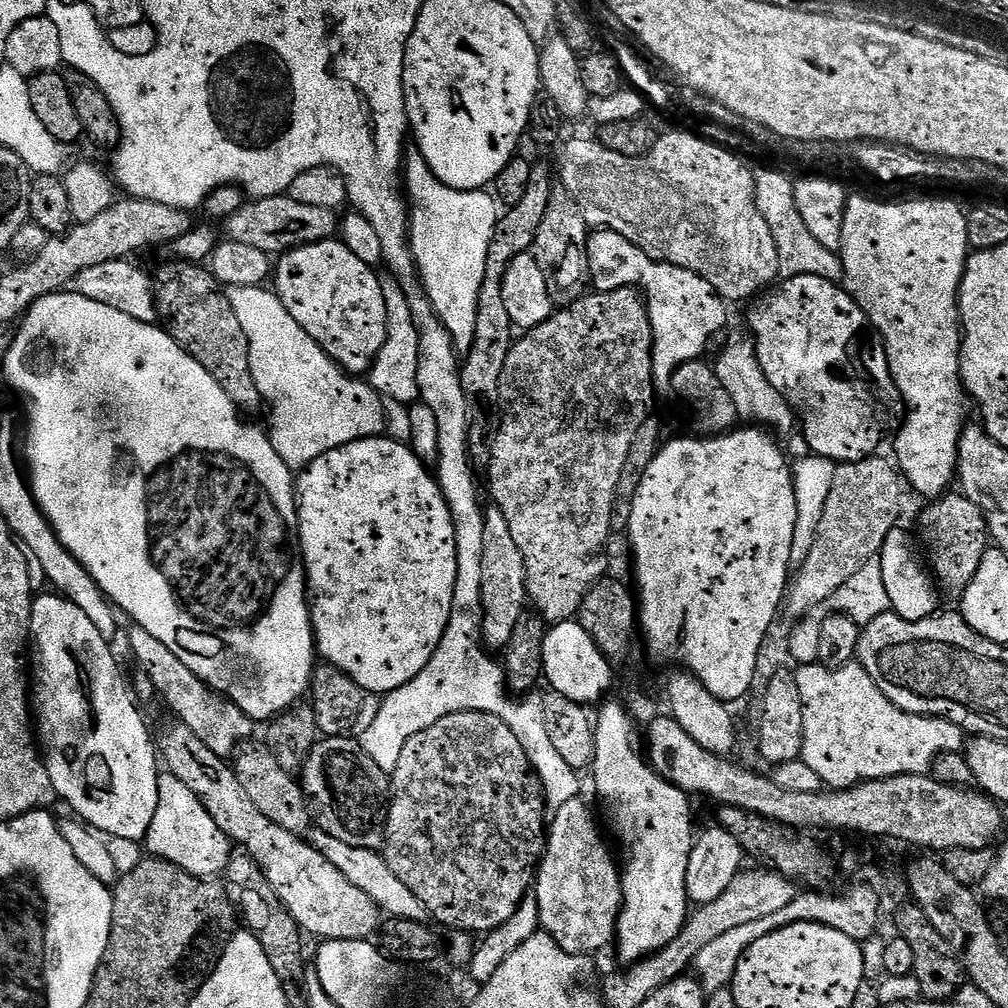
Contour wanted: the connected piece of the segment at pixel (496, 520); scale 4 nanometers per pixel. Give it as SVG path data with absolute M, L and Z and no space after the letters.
M485 507L480 612L482 613L482 640L489 649L507 648L514 626L517 625L518 618L521 617L528 603L526 566L522 562L522 550L518 550L518 545L514 543L514 534L510 534L510 522L506 522L506 514L502 514L500 508Z

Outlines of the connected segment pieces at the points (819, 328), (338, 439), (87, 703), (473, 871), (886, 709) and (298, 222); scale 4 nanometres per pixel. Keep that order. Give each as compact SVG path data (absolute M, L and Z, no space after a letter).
M789 276L781 279L775 286L769 287L763 294L757 295L751 301L750 307L752 309L748 312L748 324L752 327L752 332L750 332L751 339L756 341L758 362L762 362L762 370L766 374L770 386L774 386L774 390L778 390L778 394L782 394L788 399L788 405L792 407L793 413L798 417L802 428L804 424L804 440L808 443L807 451L818 456L824 456L827 460L833 462L865 460L867 456L873 455L879 449L876 447L884 440L884 431L892 423L894 423L893 425L897 423L898 417L902 412L902 401L894 378L890 374L888 355L884 349L884 342L881 340L879 332L868 321L868 316L857 306L856 301L848 295L847 291L839 283L826 278Z
M267 287L232 288L228 292L228 301L232 304L234 314L238 314L238 322L242 322L242 330L250 346L250 370L254 374L254 382L260 391L261 401L272 411L272 428L270 435L274 450L278 450L278 458L286 462L286 466L293 470L303 470L314 462L314 458L322 458L322 454L330 454L330 450L338 450L338 446L346 446L350 442L365 440L371 436L381 435L380 429L380 393L366 390L363 379L349 374L330 359L290 318L290 310L282 306L275 291Z
M51 594L52 596L37 595L32 601L32 639L34 645L34 675L30 680L30 704L34 709L34 724L38 729L38 740L42 745L42 755L44 765L48 768L50 782L54 782L54 790L61 801L65 800L83 823L91 826L95 831L105 832L118 838L130 838L137 842L143 841L147 837L150 822L154 822L154 814L158 810L158 782L160 781L161 769L156 768L158 764L158 748L154 743L154 736L148 733L148 724L140 714L141 705L134 695L133 689L124 681L124 676L120 673L120 668L116 665L116 656L112 653L113 645L98 632L94 623L86 618L74 604L61 594Z
M455 712L455 713L454 713L454 714L450 714L450 715L449 715L449 716L447 716L447 717L446 717L446 718L442 718L442 719L441 719L441 720L439 720L439 721L438 721L438 722L434 722L434 726L430 726L430 727L429 727L429 728L427 728L427 729L426 729L426 731L424 731L424 733L423 733L423 734L421 734L421 735L420 735L420 736L419 736L419 737L418 737L418 745L419 745L419 744L420 744L420 764L408 764L408 763L405 763L405 764L404 764L404 765L403 765L403 767L401 767L401 768L400 768L400 769L399 769L399 772L398 772L398 777L399 777L399 776L400 776L400 796L396 796L396 795L393 795L393 796L392 796L392 797L391 797L391 799L389 799L389 801L388 801L388 806L387 806L387 809L386 809L386 823L385 823L385 826L384 826L384 839L383 839L383 841L382 841L382 855L383 855L383 857L384 857L384 861L385 861L385 862L386 862L386 863L388 863L388 865L389 865L389 866L390 866L390 870L394 870L394 874L398 874L398 878L402 878L402 882L406 882L406 886L407 886L407 887L408 887L408 889L409 889L409 890L411 890L411 892L412 892L412 893L414 893L414 895L415 895L415 896L416 896L416 897L418 897L418 898L419 898L419 900L421 900L421 901L422 901L422 903L424 903L424 906L425 906L425 908L427 908L427 909L428 909L428 911L429 911L429 913L430 913L430 916L431 916L431 919L432 919L432 920L433 920L433 921L436 921L436 920L441 920L441 922L442 922L442 923L444 923L444 924L449 924L449 926L450 926L450 927L452 927L452 928L456 928L456 929L452 929L452 930L459 930L459 931L460 931L460 932L461 932L461 933L464 933L464 934L477 934L477 933L476 933L476 932L480 932L480 933L479 933L479 934L487 934L487 933L490 933L490 932L493 932L493 931L494 931L494 930L495 930L495 929L496 929L496 928L497 928L497 927L498 927L498 926L502 926L502 922L506 922L506 918L510 918L510 917L511 917L511 916L512 916L512 915L513 915L513 914L514 914L514 910L518 910L518 909L519 909L519 908L520 908L520 903L521 903L521 902L522 902L522 901L523 901L523 900L525 900L525 899L526 899L526 897L527 897L527 896L528 896L528 895L529 895L529 892L530 892L530 889L531 889L531 888L532 888L532 887L533 887L533 884L534 884L534 881L535 881L535 878L536 878L536 873L537 873L537 871L538 871L538 869L539 869L539 867L540 867L540 861L541 861L541 859L542 859L542 857L543 857L543 854L544 854L544 850L545 850L545 847L546 847L546 816L545 816L545 820L544 820L544 812L545 812L545 813L546 813L546 801L545 801L545 798L544 798L544 787L542 787L542 786L541 786L541 785L540 785L540 777L539 777L539 776L537 776L537 775L536 775L536 772L535 772L535 770L533 770L533 768L532 768L532 763L530 763L530 761L528 761L528 759L527 759L527 758L526 758L526 750L522 750L522 742L518 742L518 738L517 738L517 737L516 737L516 735L515 735L515 734L514 734L514 730L510 730L510 726L506 726L506 722L502 722L502 718L498 718L498 717L497 717L497 716L495 716L495 715L494 715L494 714L486 714L486 713L485 713L485 712Z
M819 662L801 664L795 669L795 674L798 690L801 691L802 696L803 729L805 731L802 758L806 762L806 766L810 766L810 770L814 770L814 774L818 774L818 778L822 778L822 782L829 789L853 788L855 784L862 784L866 780L885 780L895 776L922 776L931 773L932 764L940 754L943 752L960 752L965 747L965 737L958 734L956 724L937 716L919 716L918 714L903 712L901 708L894 706L894 702L890 702L890 698L886 698L886 694L882 694L882 690L878 690L874 678L870 678L870 674L858 662L843 664L840 668L830 668Z
M290 195L267 196L261 200L252 198L241 208L223 221L223 231L227 239L242 242L242 246L255 246L258 250L269 254L283 254L310 246L314 242L333 239L338 232L338 216L331 208L322 206L305 206L302 202L294 202Z

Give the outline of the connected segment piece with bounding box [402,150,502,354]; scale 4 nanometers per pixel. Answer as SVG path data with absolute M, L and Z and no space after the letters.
M415 150L407 153L402 179L406 199L410 205L412 257L416 260L420 283L424 285L424 292L436 311L436 317L443 322L444 329L450 334L457 353L466 354L474 342L478 298L486 274L486 258L490 254L490 242L494 238L494 230L502 215L501 205L491 191L459 192L446 186L432 173L426 158L422 158L422 154Z

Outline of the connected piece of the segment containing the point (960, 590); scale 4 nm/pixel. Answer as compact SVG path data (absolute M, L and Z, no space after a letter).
M945 494L933 499L929 503L932 505L921 514L920 540L928 551L927 563L943 599L945 596L948 600L959 602L964 599L974 574L978 574L978 566L990 547L990 537L988 523L977 504L970 502L963 494L952 495Z

